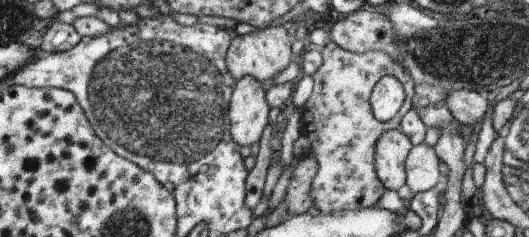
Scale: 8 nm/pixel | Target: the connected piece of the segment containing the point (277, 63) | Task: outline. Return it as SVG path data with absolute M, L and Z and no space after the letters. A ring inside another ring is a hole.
M286 25L268 27L264 31L254 31L248 35L236 35L228 51L228 69L238 81L244 77L256 77L260 83L264 83L272 75L284 71L290 61L296 61L296 57L292 55L292 41L294 37Z

